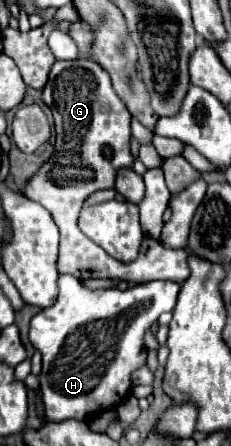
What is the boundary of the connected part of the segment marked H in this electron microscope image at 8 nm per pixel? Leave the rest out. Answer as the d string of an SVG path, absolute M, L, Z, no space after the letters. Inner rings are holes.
M67 274L59 276L59 296L51 308L41 310L31 320L29 338L33 346L43 356L43 372L39 376L41 394L45 404L45 416L51 422L61 420L89 420L95 414L107 412L123 402L131 392L131 374L147 360L147 348L143 344L143 334L151 324L163 314L171 312L177 304L177 294L181 290L179 282L159 280L147 282L129 290L89 290L77 278Z

